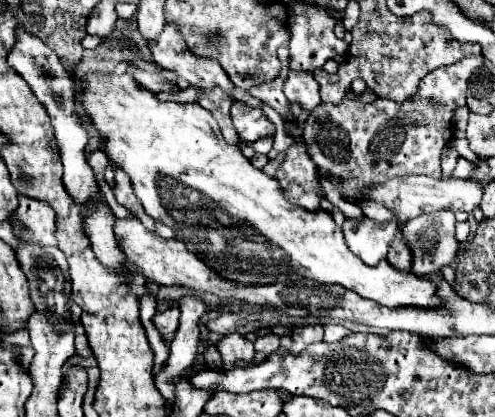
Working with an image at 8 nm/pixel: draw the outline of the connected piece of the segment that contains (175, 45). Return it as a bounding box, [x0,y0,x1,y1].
[148,22,232,92]

